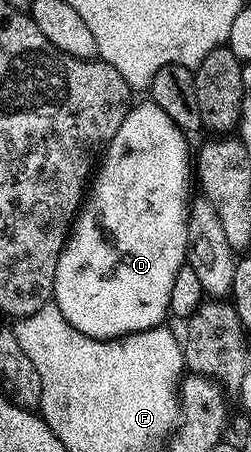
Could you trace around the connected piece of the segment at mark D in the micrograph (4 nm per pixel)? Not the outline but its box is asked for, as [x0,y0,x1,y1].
[53,100,192,338]

